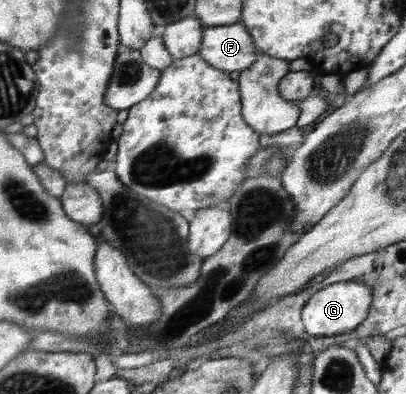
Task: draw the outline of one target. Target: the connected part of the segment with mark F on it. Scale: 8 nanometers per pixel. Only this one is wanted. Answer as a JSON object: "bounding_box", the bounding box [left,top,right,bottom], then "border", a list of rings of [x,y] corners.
{"bounding_box":[198,22,260,72],"border":[[[237,22],[206,26],[198,54],[216,69],[232,72],[250,68],[258,59],[260,49],[246,26]]]}

